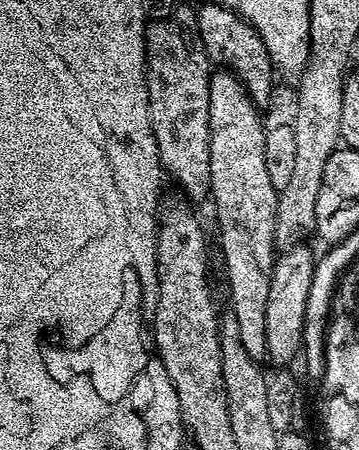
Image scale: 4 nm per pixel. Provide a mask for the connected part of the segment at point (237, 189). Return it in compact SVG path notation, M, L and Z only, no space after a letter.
M214 71L210 75L210 86L208 87L208 131L210 132L210 192L209 196L214 197L214 209L218 212L218 241L222 244L222 261L226 264L226 285L230 288L230 301L228 308L232 315L236 315L236 324L240 327L240 343L248 350L248 355L255 359L266 357L266 344L264 343L264 311L268 308L268 287L272 287L272 271L276 260L276 246L274 236L276 235L276 211L278 210L278 192L272 187L272 182L266 169L264 160L264 139L266 138L267 126L262 125L262 117L259 106L246 93L242 80L229 71Z

